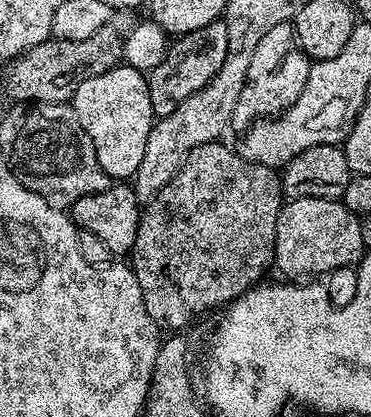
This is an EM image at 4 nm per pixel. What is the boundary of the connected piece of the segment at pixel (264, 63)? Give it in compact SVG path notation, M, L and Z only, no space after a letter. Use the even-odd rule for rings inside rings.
M289 21L276 23L256 43L256 51L252 51L252 63L248 63L248 75L242 84L240 99L236 99L236 107L230 116L230 129L245 131L255 121L273 119L286 110L300 97L304 83L308 83L311 60L300 47L296 39L296 31Z

